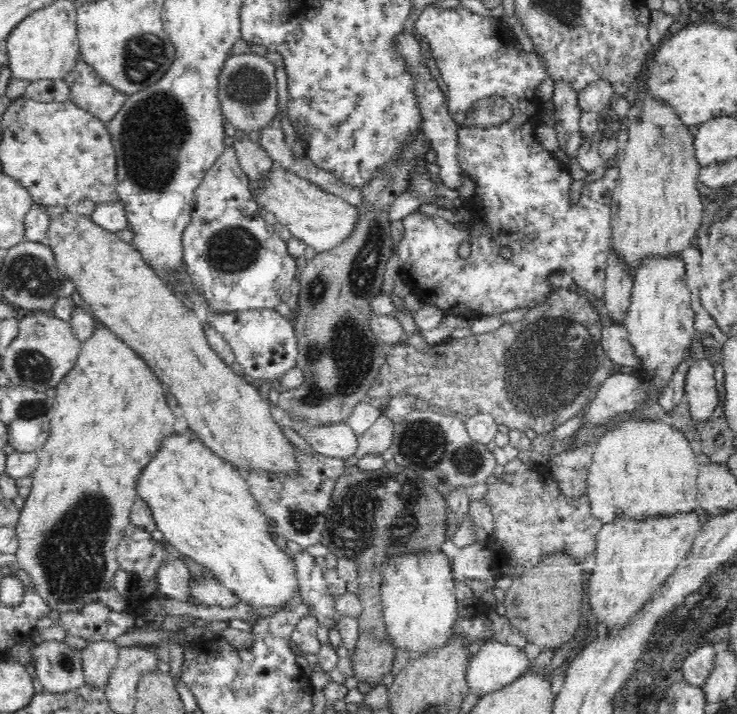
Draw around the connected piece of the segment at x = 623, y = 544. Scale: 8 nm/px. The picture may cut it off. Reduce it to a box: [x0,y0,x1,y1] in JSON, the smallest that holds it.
[588,510,702,632]

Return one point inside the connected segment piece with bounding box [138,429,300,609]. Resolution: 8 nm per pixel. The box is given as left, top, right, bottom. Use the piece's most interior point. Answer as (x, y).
(203, 506)

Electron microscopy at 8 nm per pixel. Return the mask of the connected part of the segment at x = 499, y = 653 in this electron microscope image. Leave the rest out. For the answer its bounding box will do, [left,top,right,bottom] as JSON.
[466,641,531,697]

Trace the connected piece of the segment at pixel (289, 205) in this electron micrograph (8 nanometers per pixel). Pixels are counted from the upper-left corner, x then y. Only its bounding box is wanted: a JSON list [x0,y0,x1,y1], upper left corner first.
[249,164,358,253]

